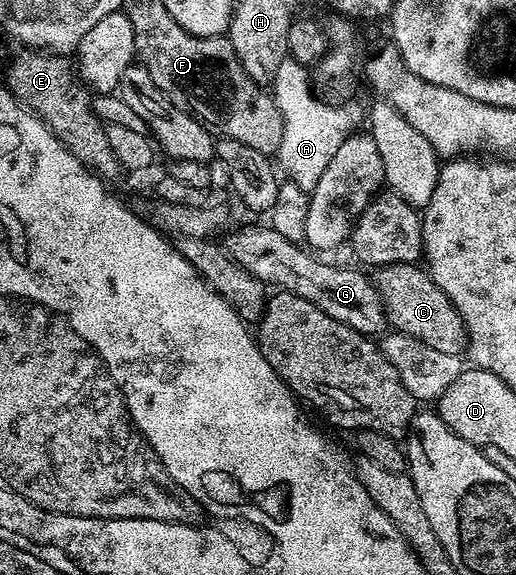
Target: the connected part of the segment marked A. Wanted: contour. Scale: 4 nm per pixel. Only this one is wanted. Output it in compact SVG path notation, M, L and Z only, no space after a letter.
M286 56L276 71L272 92L284 119L284 139L280 139L276 154L277 164L283 174L286 172L285 176L289 180L311 194L316 183L320 183L320 175L324 175L324 167L332 163L332 155L340 151L340 143L354 136L361 121L363 124L364 109L358 105L333 105L330 101L321 101L314 94L310 77L306 73L309 73L307 66Z

